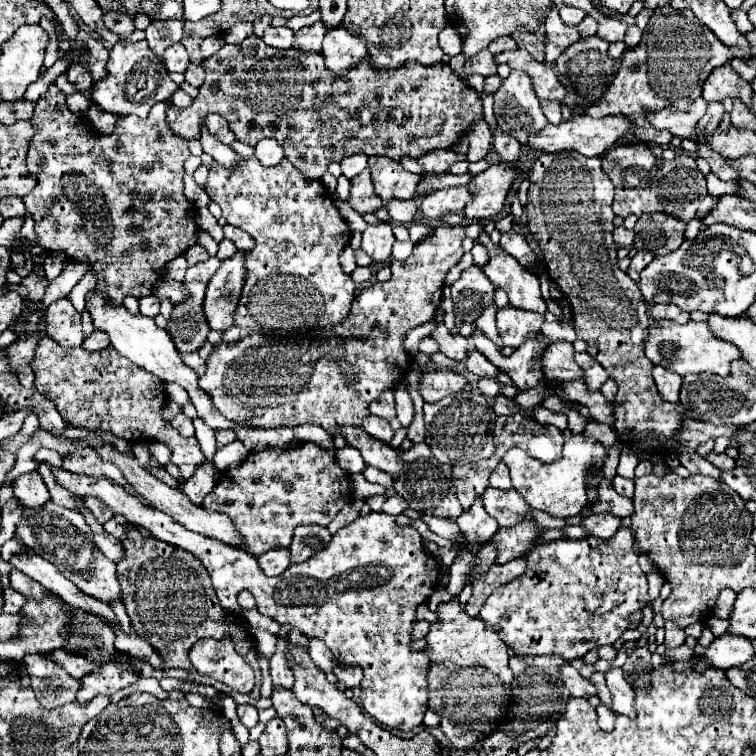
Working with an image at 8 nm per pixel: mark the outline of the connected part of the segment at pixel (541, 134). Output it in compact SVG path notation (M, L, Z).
M574 115L568 121L562 121L558 125L546 125L542 131L532 133L526 141L526 147L544 151L544 153L558 153L558 151L578 151L584 157L600 157L608 147L612 147L626 131L630 129L630 121L626 117L602 117L594 119L588 115Z

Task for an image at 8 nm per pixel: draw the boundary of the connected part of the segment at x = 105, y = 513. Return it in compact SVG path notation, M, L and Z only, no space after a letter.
M86 497L86 507L92 511L92 515L94 515L102 525L114 517L114 511L112 511L108 505L104 505L100 499L96 499L96 497Z

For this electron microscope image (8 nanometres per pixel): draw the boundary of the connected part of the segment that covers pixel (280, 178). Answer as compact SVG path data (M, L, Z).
M250 157L250 159L240 159L234 169L226 169L224 165L220 165L220 163L214 161L214 163L210 165L210 175L208 175L208 181L206 181L204 189L208 191L210 199L222 207L222 217L224 217L230 225L244 229L244 231L254 239L254 243L256 243L256 247L246 253L246 259L244 259L244 267L246 267L244 289L242 289L242 295L240 295L240 303L238 303L238 307L236 307L236 311L234 311L234 325L222 333L222 341L240 341L242 337L246 337L246 335L250 335L250 333L290 333L290 331L296 333L296 331L312 331L312 329L322 329L322 327L328 327L328 325L340 325L340 323L348 317L350 305L352 305L352 301L354 301L356 283L352 281L350 275L346 275L346 273L340 269L338 255L340 255L340 251L350 243L350 227L348 227L348 223L340 217L338 209L334 207L332 193L324 187L324 183L306 179L302 173L298 173L298 169L294 169L294 165L290 165L288 159L282 159L282 161L280 161L278 165L274 165L272 169L266 169L266 167L258 165L258 159L256 159L256 157Z

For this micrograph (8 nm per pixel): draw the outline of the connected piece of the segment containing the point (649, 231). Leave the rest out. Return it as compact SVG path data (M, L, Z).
M652 213L648 219L642 215L634 227L634 247L638 251L646 249L658 257L678 249L684 241L684 231L686 223L668 213Z

